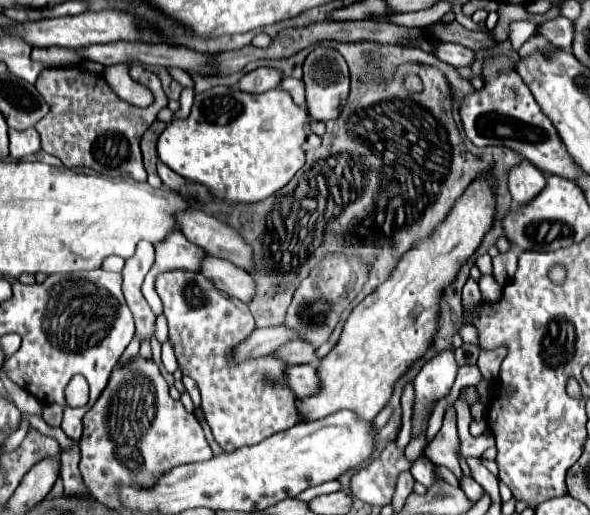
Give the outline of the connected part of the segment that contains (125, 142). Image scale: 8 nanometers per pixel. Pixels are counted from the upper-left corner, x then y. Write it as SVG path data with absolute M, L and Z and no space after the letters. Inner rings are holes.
M132 64L132 78L152 90L152 94L154 94L154 104L152 106L136 108L136 106L120 100L110 90L104 76L100 76L100 78L94 76L94 74L86 76L78 68L48 68L48 70L44 70L40 74L40 78L36 80L36 90L50 104L50 114L46 114L46 118L42 118L36 124L36 130L38 130L40 140L42 140L42 150L60 158L66 168L92 168L92 170L96 170L100 174L106 174L106 176L128 176L128 178L134 178L138 182L146 182L146 170L144 170L142 154L140 154L140 138L146 132L146 128L156 120L158 110L168 104L168 98L166 98L166 94L162 94L162 86L160 86L156 74L144 70L142 66ZM64 90L80 90L80 92L74 92L74 94L70 94L70 98L68 96L64 98ZM54 106L70 106L70 124L64 130L62 130L62 124L60 124L60 128L54 124Z

